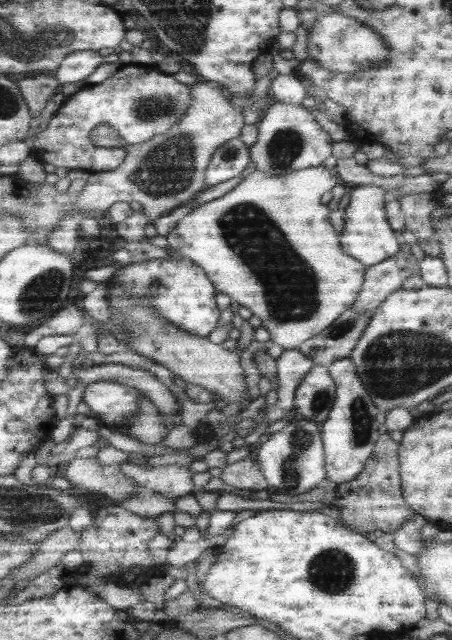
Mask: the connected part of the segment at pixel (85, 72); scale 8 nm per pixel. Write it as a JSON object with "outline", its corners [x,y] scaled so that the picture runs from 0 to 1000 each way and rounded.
{"outline":[[[184,80],[164,83],[139,97],[135,108],[124,113],[124,122],[131,122],[137,131],[188,128],[230,98],[232,91],[219,81]]]}

